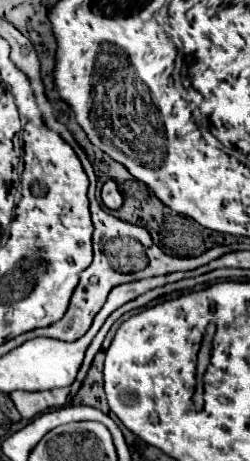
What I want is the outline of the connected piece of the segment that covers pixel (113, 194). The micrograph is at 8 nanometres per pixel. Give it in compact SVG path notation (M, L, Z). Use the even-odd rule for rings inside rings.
M108 180L104 186L102 186L102 202L104 202L104 206L106 208L110 208L110 210L118 210L120 206L122 206L122 194L118 192L118 186L112 182L112 180Z

